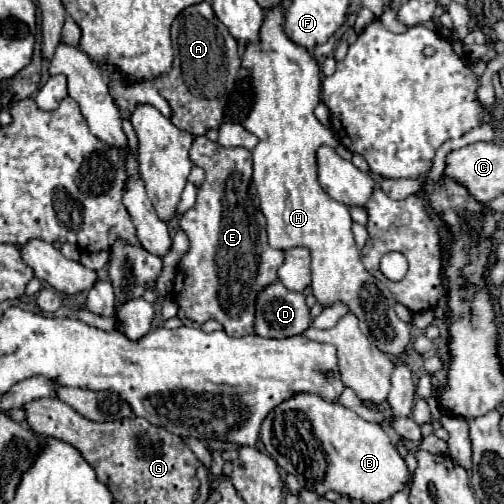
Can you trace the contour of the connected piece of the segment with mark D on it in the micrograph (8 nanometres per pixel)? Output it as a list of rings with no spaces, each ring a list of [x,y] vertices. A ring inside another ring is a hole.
[[[280,282],[264,288],[256,300],[254,330],[264,338],[288,338],[310,326],[310,310],[302,292],[288,292]]]

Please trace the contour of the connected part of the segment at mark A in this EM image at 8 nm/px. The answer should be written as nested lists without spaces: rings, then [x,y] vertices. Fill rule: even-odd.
[[[208,2],[194,4],[186,8],[172,24],[172,46],[174,46],[174,66],[170,74],[152,80],[158,92],[168,100],[172,108],[172,124],[194,134],[206,134],[210,128],[220,128],[224,120],[224,106],[234,90],[236,76],[240,70],[238,42],[220,24],[212,6]],[[178,64],[182,72],[182,82],[178,82]]]

